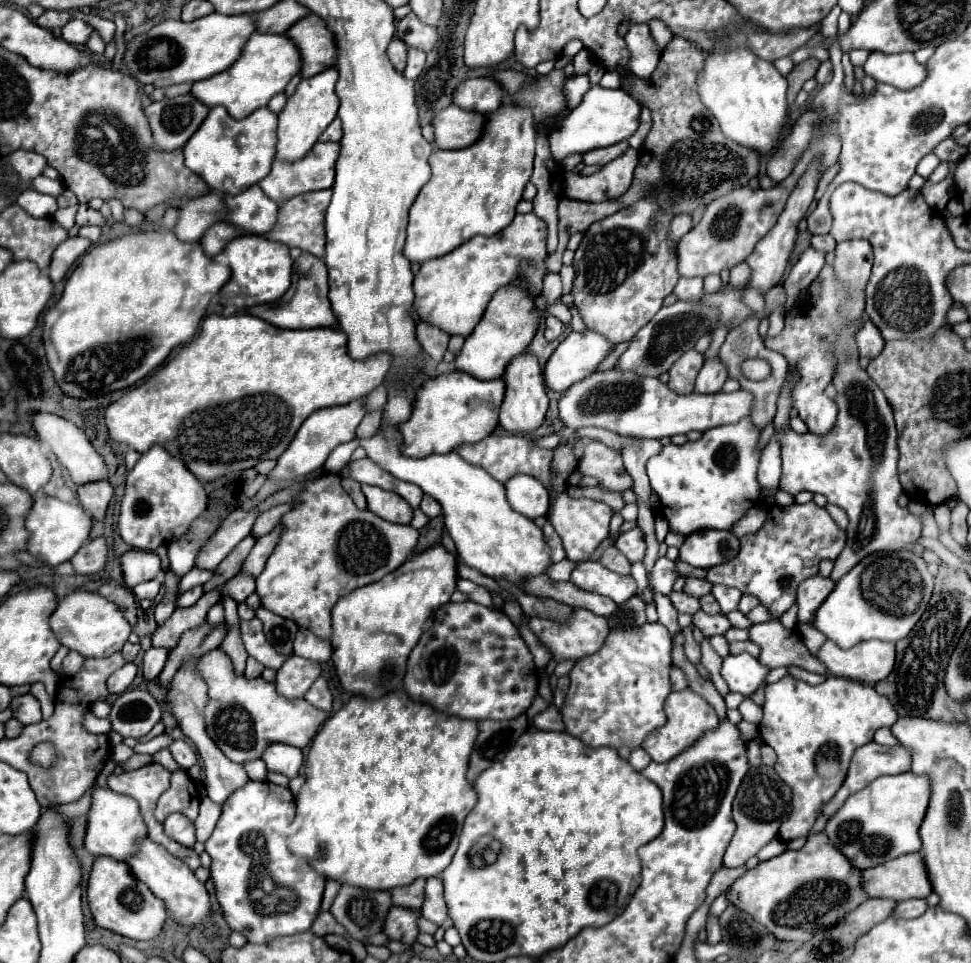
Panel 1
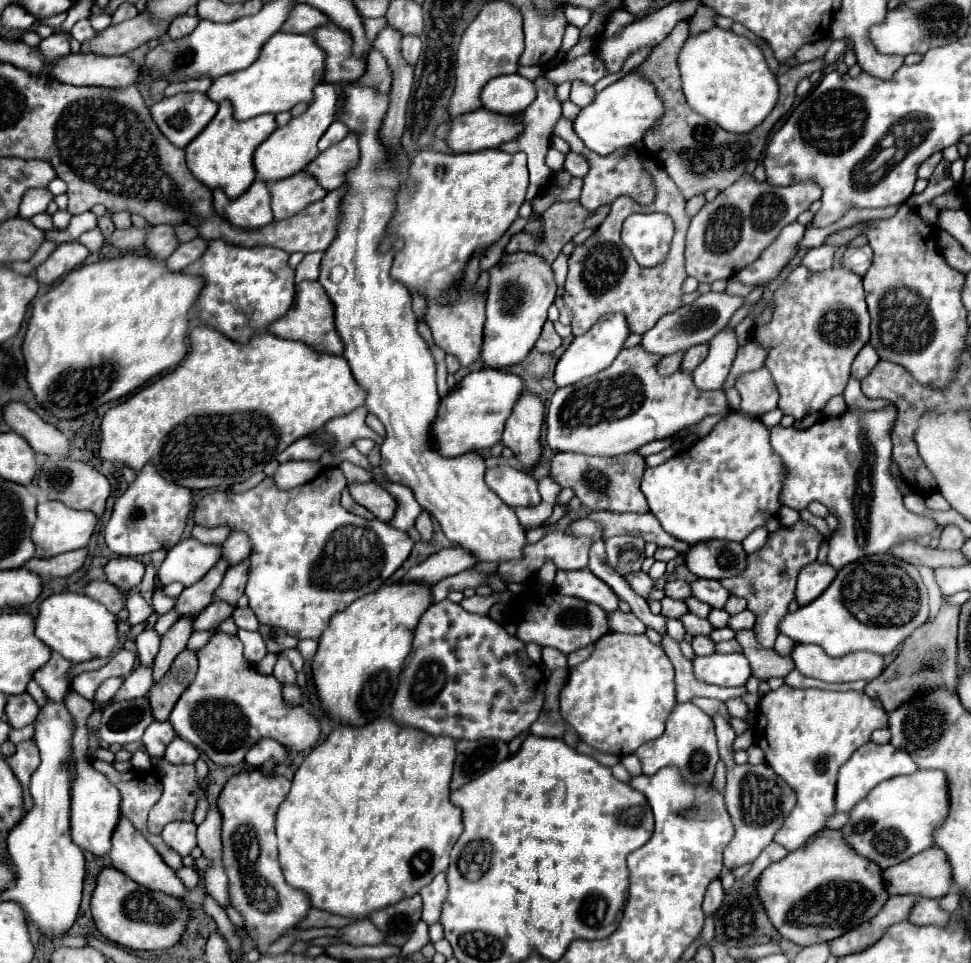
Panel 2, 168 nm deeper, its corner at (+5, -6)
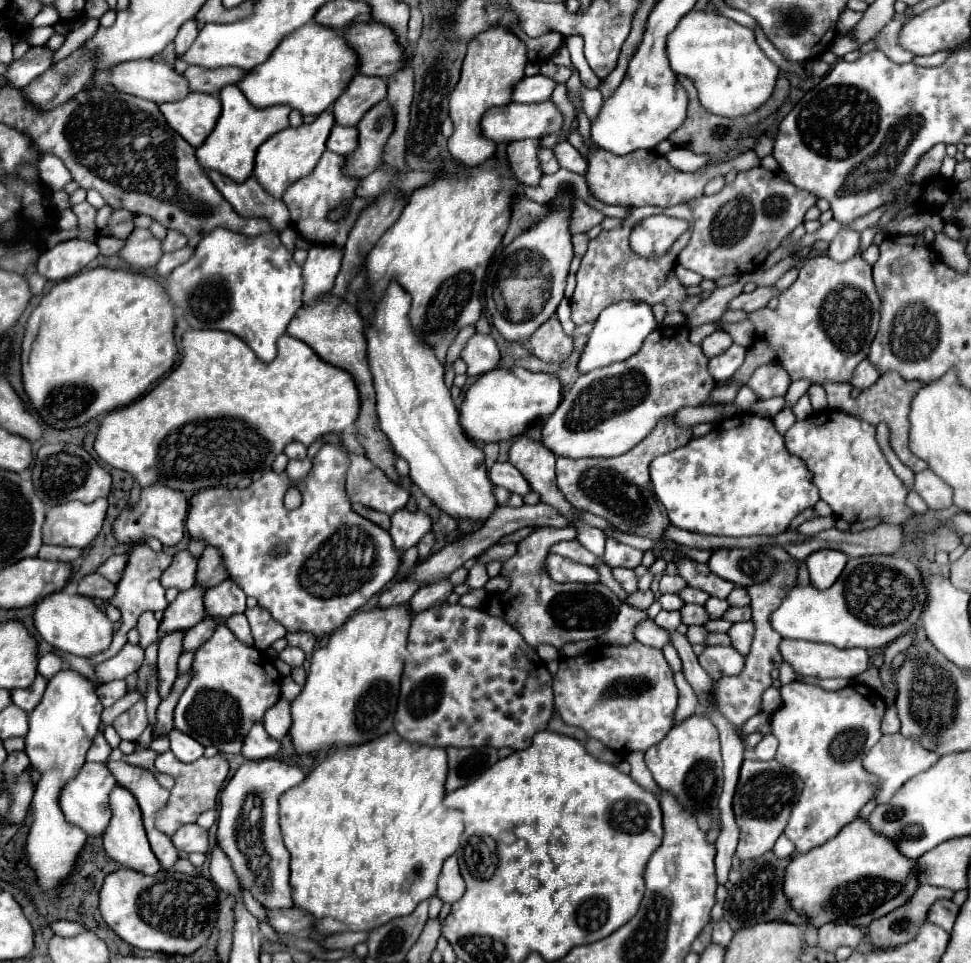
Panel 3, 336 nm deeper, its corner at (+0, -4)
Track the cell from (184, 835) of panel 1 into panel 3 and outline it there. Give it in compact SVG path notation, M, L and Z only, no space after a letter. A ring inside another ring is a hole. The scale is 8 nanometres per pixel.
M196 823L182 825L182 829L178 829L172 835L172 843L176 845L178 851L184 851L184 853L192 853L192 851L208 853L210 851L210 847L208 847L208 831L202 829L200 825L196 825Z

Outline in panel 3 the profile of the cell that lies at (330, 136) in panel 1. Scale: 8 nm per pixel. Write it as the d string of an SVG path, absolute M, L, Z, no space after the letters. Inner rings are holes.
M334 125L332 133L326 141L326 147L338 155L350 155L350 151L356 149L358 143L358 131L356 127L342 127L342 125Z

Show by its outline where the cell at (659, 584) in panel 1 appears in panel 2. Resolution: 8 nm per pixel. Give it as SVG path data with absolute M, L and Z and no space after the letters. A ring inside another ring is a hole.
M635 571L635 573L625 575L625 581L631 585L631 589L633 589L635 593L639 593L639 595L643 595L643 597L647 597L649 591L655 587L655 581L653 581L647 573L643 573L643 571Z

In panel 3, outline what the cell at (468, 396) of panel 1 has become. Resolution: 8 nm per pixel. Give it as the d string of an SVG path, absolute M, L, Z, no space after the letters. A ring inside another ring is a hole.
M522 367L492 369L480 375L460 405L462 433L480 443L500 443L524 433L534 421L546 419L560 403L560 381L548 373L530 373Z

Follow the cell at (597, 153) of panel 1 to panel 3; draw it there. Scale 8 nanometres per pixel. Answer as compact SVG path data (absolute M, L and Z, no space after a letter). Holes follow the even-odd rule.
M560 141L554 145L554 153L556 153L556 159L560 163L560 167L564 169L570 169L578 175L586 175L588 171L588 163L586 159L568 143L568 141Z

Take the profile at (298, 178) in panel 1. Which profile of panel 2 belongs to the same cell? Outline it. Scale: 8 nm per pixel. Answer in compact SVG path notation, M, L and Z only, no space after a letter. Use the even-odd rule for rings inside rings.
M349 133L347 139L329 147L321 153L313 163L309 163L307 171L321 183L321 187L333 191L337 189L347 171L359 163L359 133Z

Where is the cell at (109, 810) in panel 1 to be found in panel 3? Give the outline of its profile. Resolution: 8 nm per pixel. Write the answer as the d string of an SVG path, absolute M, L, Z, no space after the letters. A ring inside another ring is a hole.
M84 763L78 777L68 781L60 795L60 807L64 811L66 821L80 827L88 837L104 835L112 819L110 793L114 791L114 787L116 787L116 777L110 773L110 769L104 763Z

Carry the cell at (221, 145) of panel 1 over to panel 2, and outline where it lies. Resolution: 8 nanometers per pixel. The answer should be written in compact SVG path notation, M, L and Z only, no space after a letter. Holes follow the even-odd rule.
M229 101L219 103L219 111L211 123L185 147L187 167L203 185L209 189L223 189L227 197L235 199L237 195L243 195L253 183L253 153L275 129L275 115L271 113L253 117L249 121L237 121L233 119L233 107L229 107Z

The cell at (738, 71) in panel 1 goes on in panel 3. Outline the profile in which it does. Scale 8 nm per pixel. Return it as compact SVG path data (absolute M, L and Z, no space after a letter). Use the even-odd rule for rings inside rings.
M704 11L686 13L668 35L666 51L672 71L690 77L700 105L720 117L736 119L754 113L772 97L778 81L780 69L758 47L754 33L722 15Z

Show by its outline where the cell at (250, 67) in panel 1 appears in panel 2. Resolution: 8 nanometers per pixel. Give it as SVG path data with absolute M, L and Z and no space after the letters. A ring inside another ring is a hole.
M279 31L263 45L259 59L251 67L217 77L207 95L217 103L229 99L233 103L235 119L245 121L263 113L291 111L297 103L313 103L313 87L323 81L323 71L325 53L315 43L313 35Z

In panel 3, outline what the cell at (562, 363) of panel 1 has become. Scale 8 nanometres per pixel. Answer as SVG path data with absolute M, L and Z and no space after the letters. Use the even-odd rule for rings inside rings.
M618 301L614 305L608 305L600 313L600 317L594 323L592 333L588 335L588 343L578 361L578 373L588 373L598 367L612 365L616 361L626 361L642 347L642 341L654 329L656 329L656 321L654 321L650 305L642 301Z

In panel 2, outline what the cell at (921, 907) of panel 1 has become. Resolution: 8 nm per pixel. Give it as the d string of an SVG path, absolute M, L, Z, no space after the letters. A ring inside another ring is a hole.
M919 899L909 915L909 921L915 925L939 925L945 927L949 923L949 913L941 909L937 899Z

